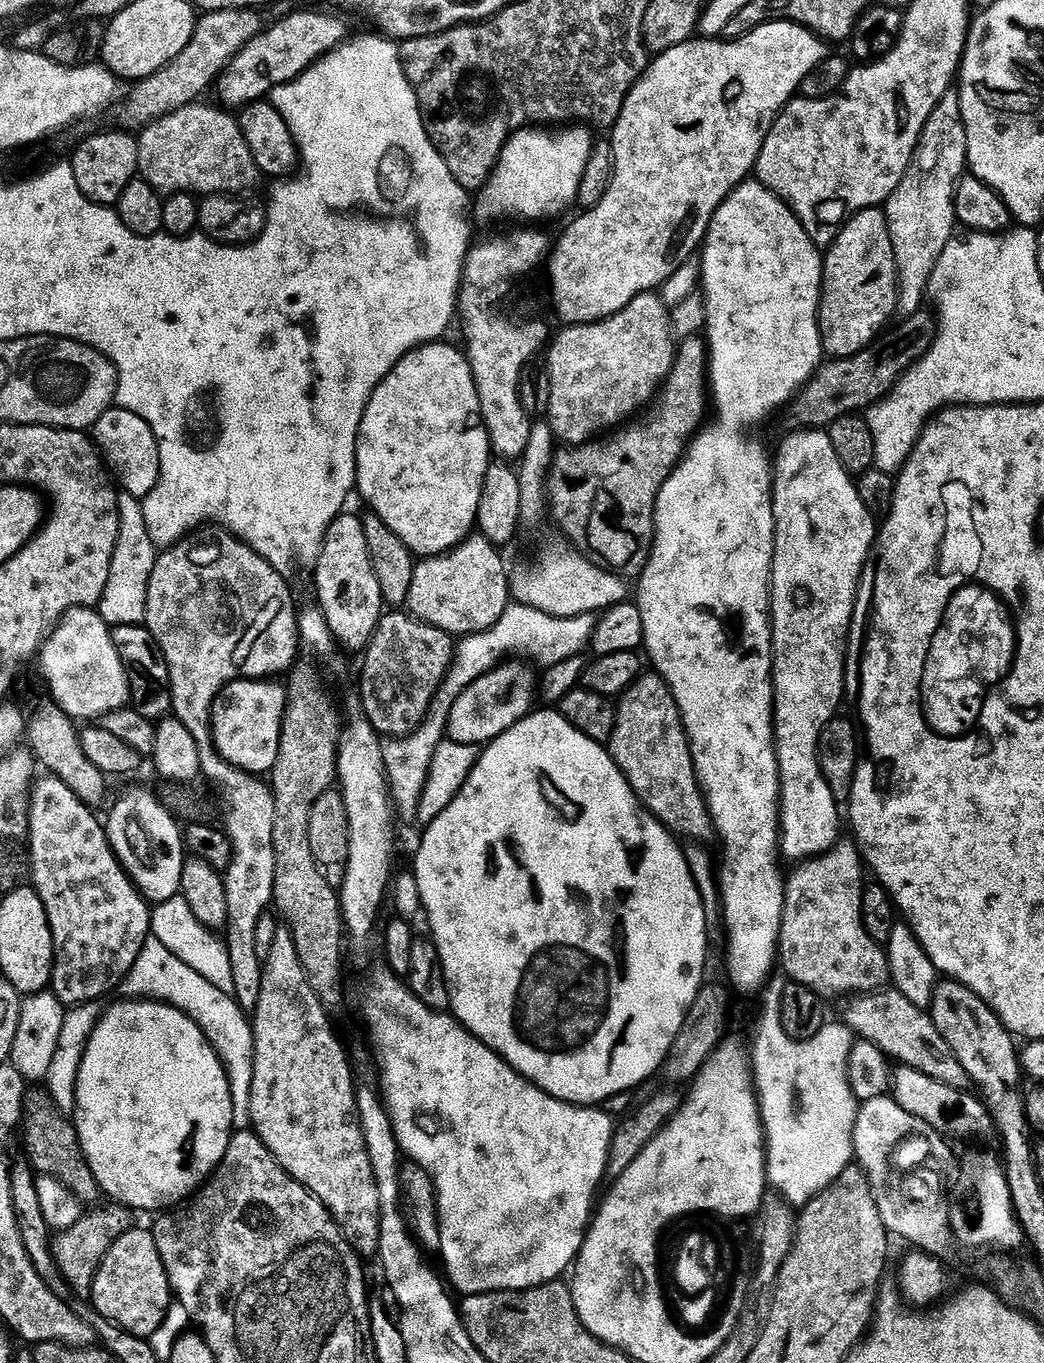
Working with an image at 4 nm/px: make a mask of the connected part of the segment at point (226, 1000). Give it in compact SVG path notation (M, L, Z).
M149 939L140 951L126 981L127 995L132 998L151 998L172 1005L191 1016L205 1033L214 1037L218 1051L228 1070L228 1081L232 1084L232 1107L237 1113L252 1110L252 1062L254 1059L254 1028L243 1008L229 993L218 990L198 970L190 970L182 958L178 958L162 942Z

